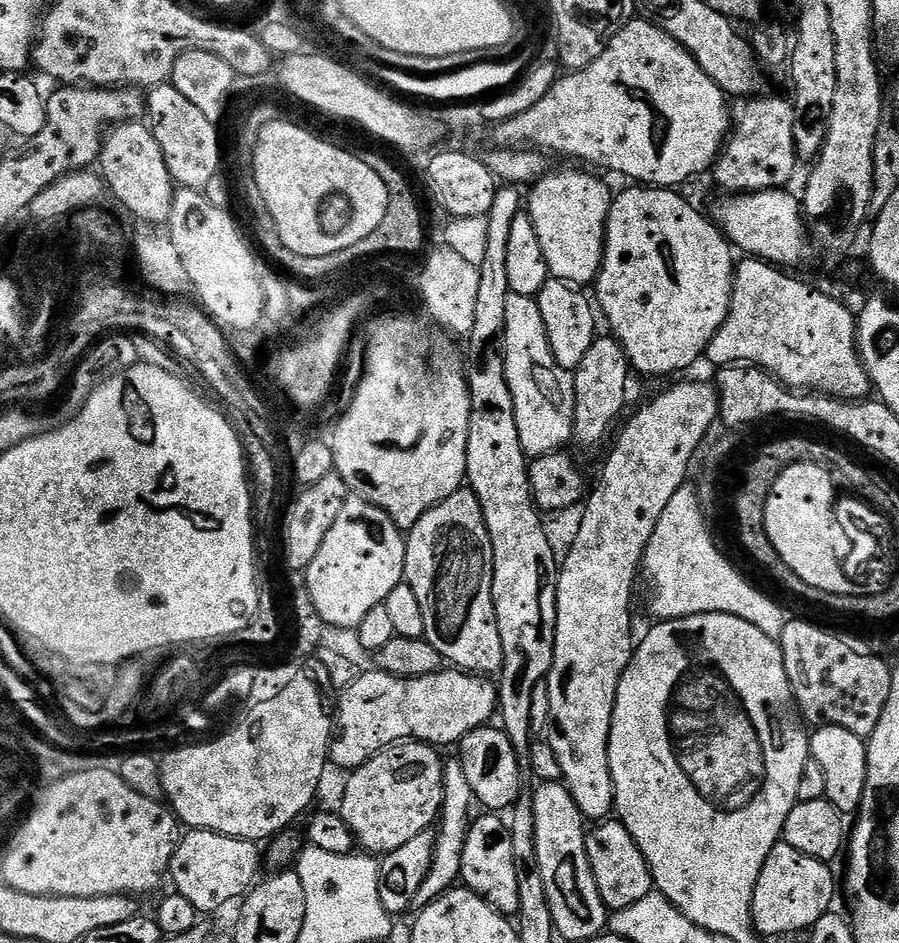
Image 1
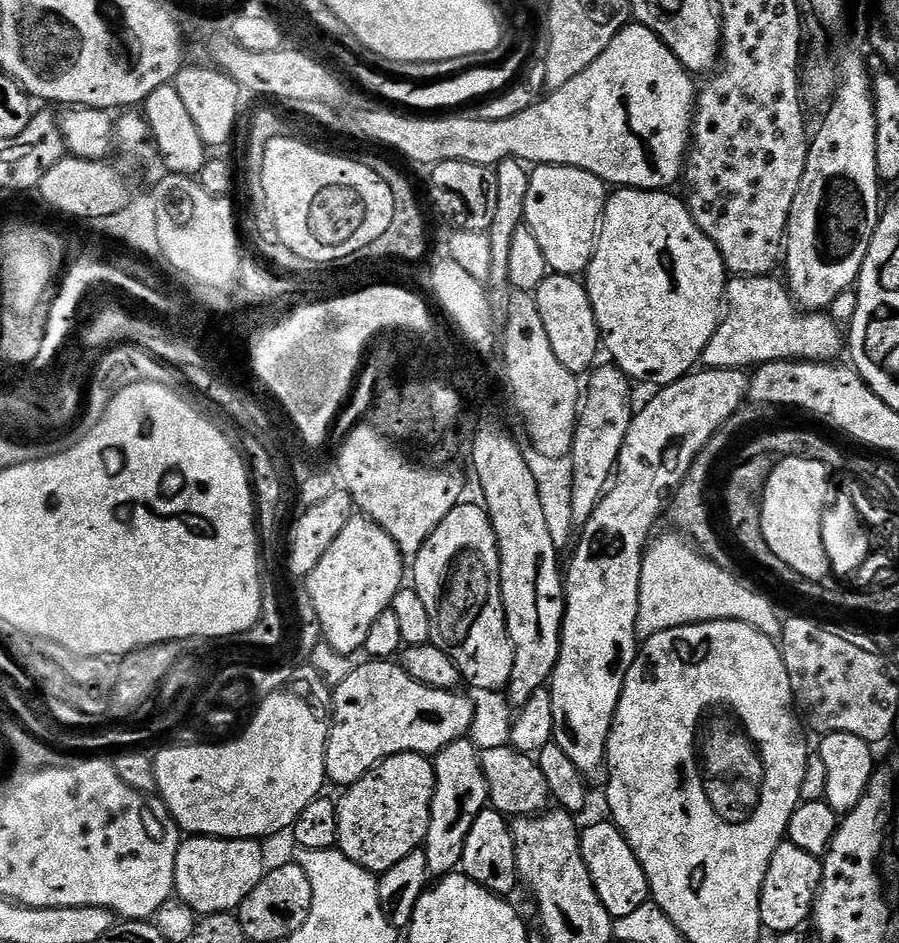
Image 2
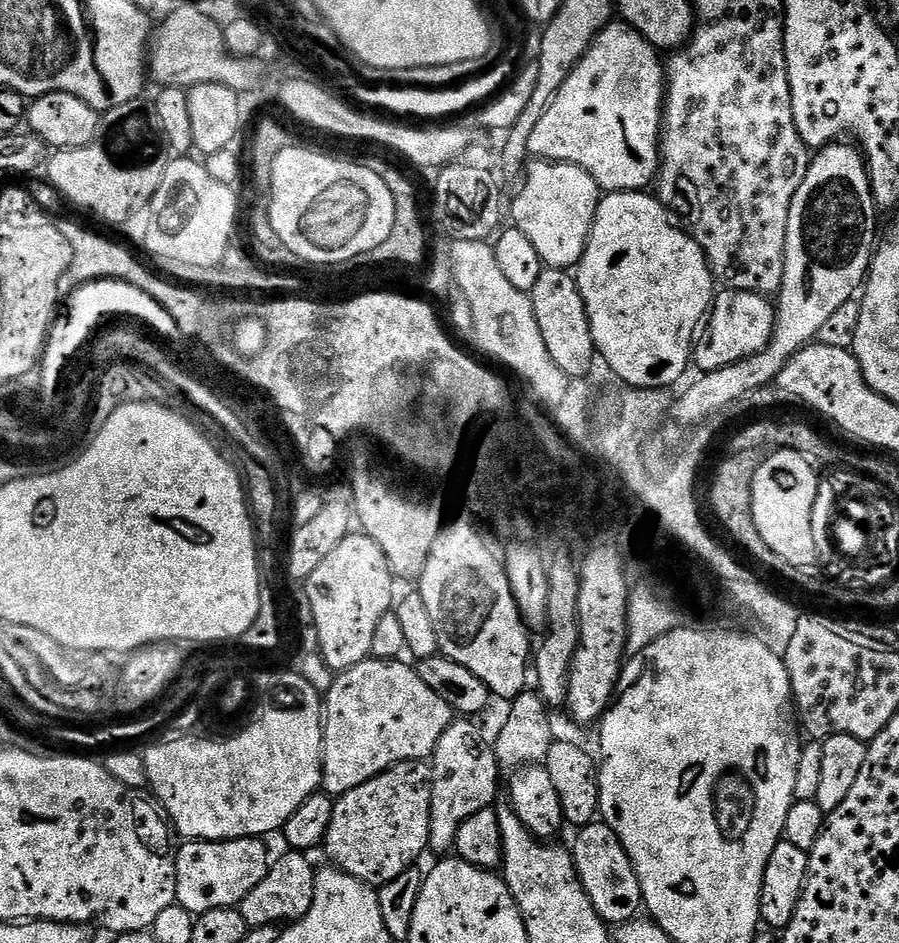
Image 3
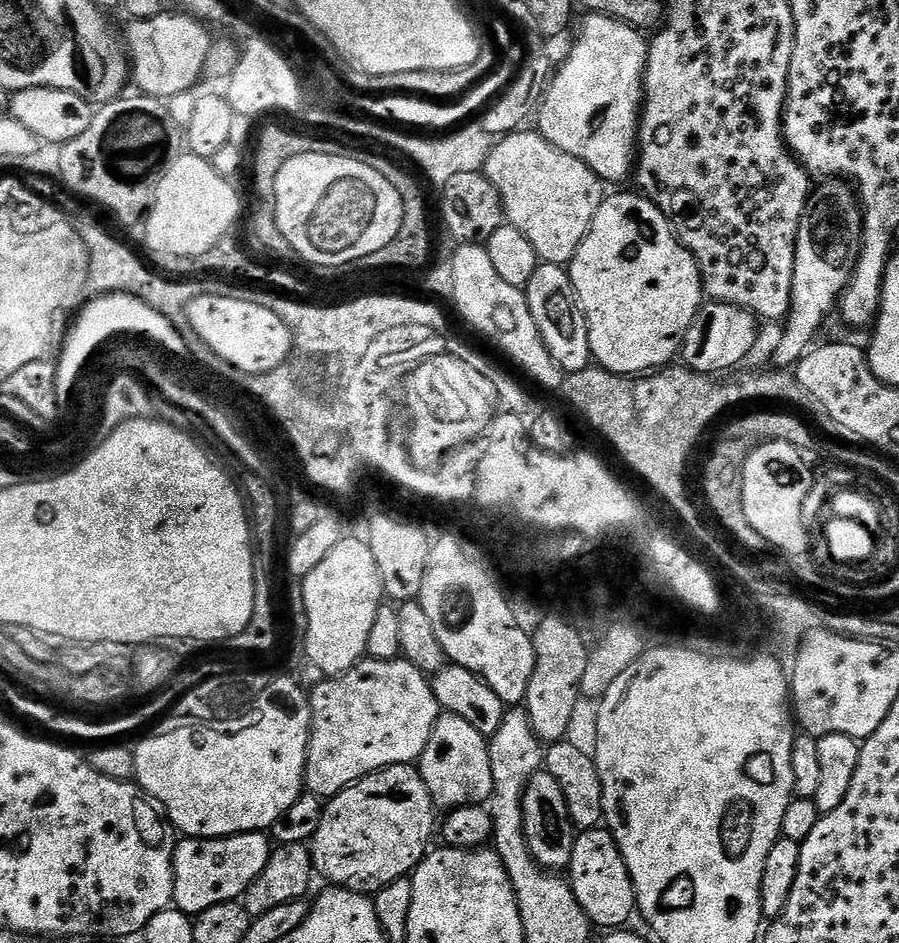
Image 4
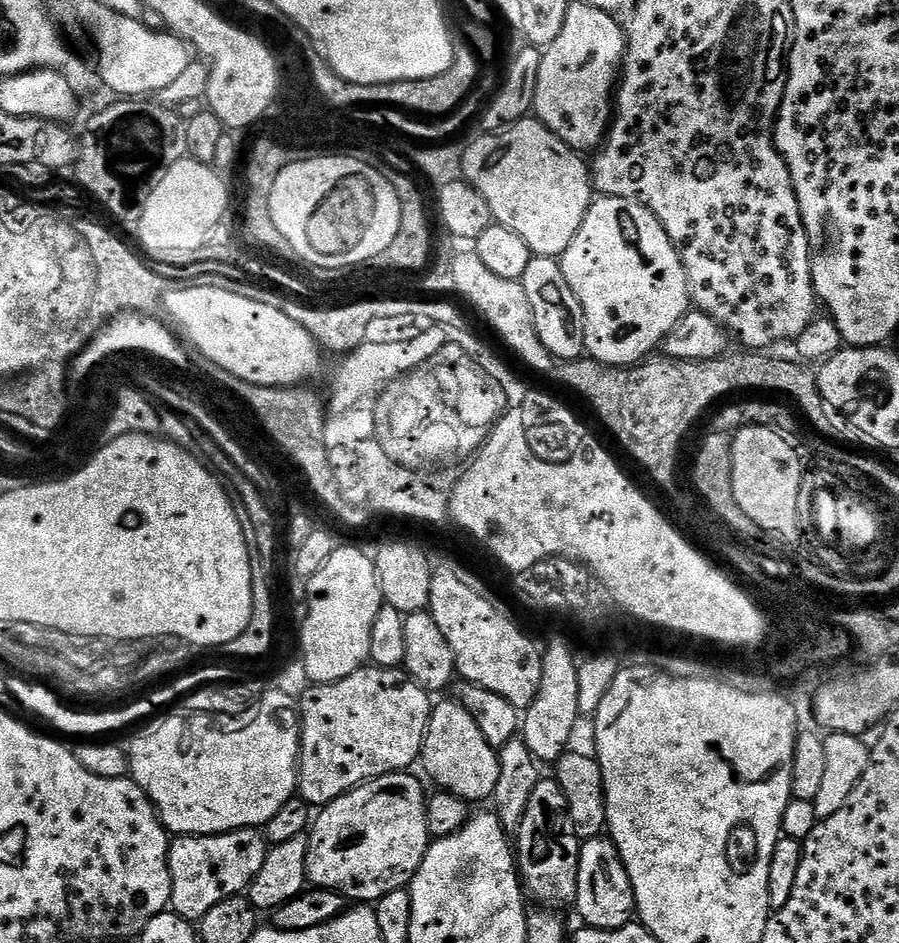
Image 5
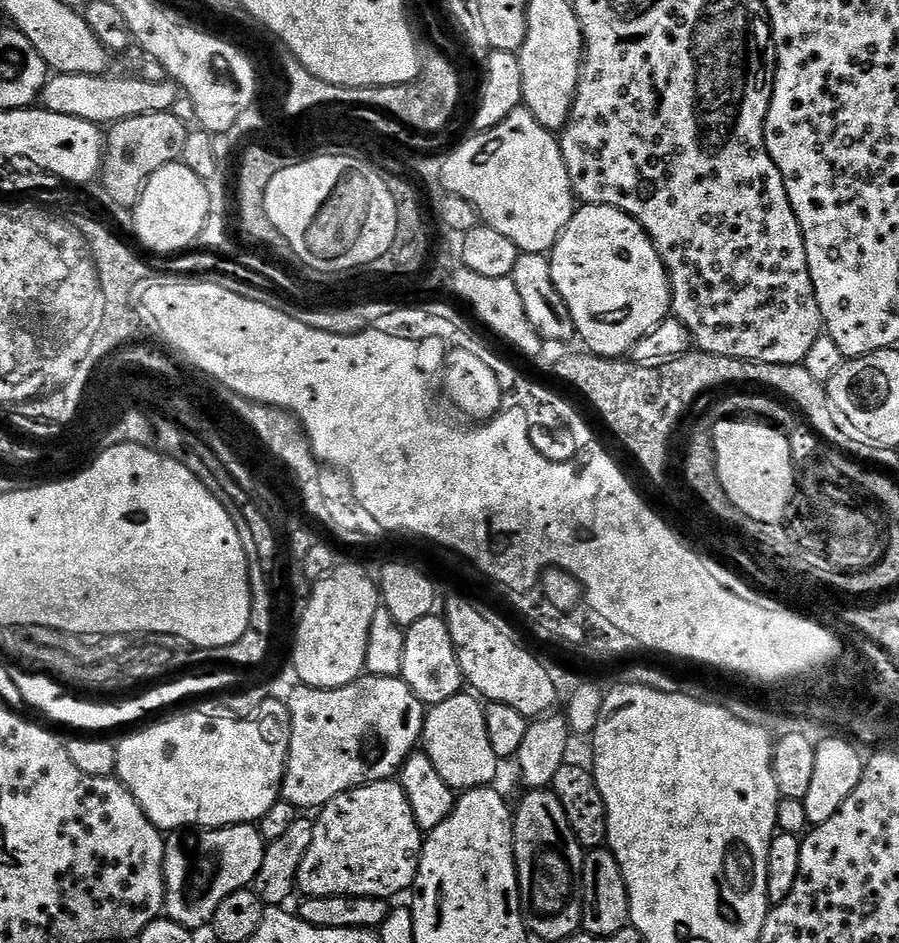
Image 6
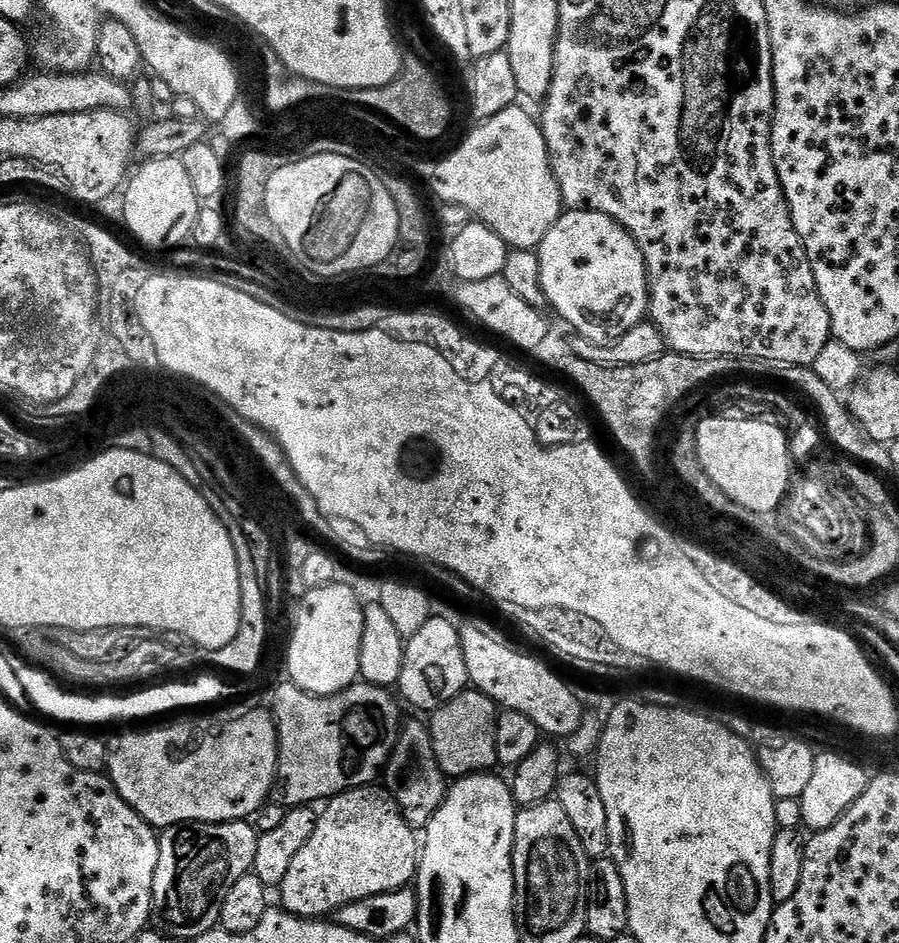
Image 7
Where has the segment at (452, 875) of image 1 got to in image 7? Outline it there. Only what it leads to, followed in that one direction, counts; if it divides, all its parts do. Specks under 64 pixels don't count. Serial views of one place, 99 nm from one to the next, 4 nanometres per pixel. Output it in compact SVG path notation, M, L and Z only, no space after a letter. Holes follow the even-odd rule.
M473 688L465 689L450 702L431 713L430 731L436 761L445 777L459 778L487 773L497 767L496 717L498 706Z

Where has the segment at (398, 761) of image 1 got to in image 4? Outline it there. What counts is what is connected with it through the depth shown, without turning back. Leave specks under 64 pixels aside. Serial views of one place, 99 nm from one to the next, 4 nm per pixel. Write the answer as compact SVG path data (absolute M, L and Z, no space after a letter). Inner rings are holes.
M415 763L395 764L383 768L380 772L371 772L356 781L349 788L343 788L339 794L325 803L322 823L318 834L310 842L312 849L312 867L315 875L320 876L329 885L348 888L352 892L375 894L381 892L390 882L411 877L429 851L432 840L432 827L437 827L437 809L426 790L419 767Z

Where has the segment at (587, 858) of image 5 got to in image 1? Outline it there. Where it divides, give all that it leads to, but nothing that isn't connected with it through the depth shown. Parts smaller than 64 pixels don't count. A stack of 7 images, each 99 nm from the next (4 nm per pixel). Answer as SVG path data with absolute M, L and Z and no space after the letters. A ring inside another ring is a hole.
M609 818L593 828L596 829L586 836L586 854L590 858L590 870L594 870L594 882L598 882L598 894L602 894L609 913L626 910L654 890L652 870L642 850L638 850L638 842L634 842L630 830L619 819Z

